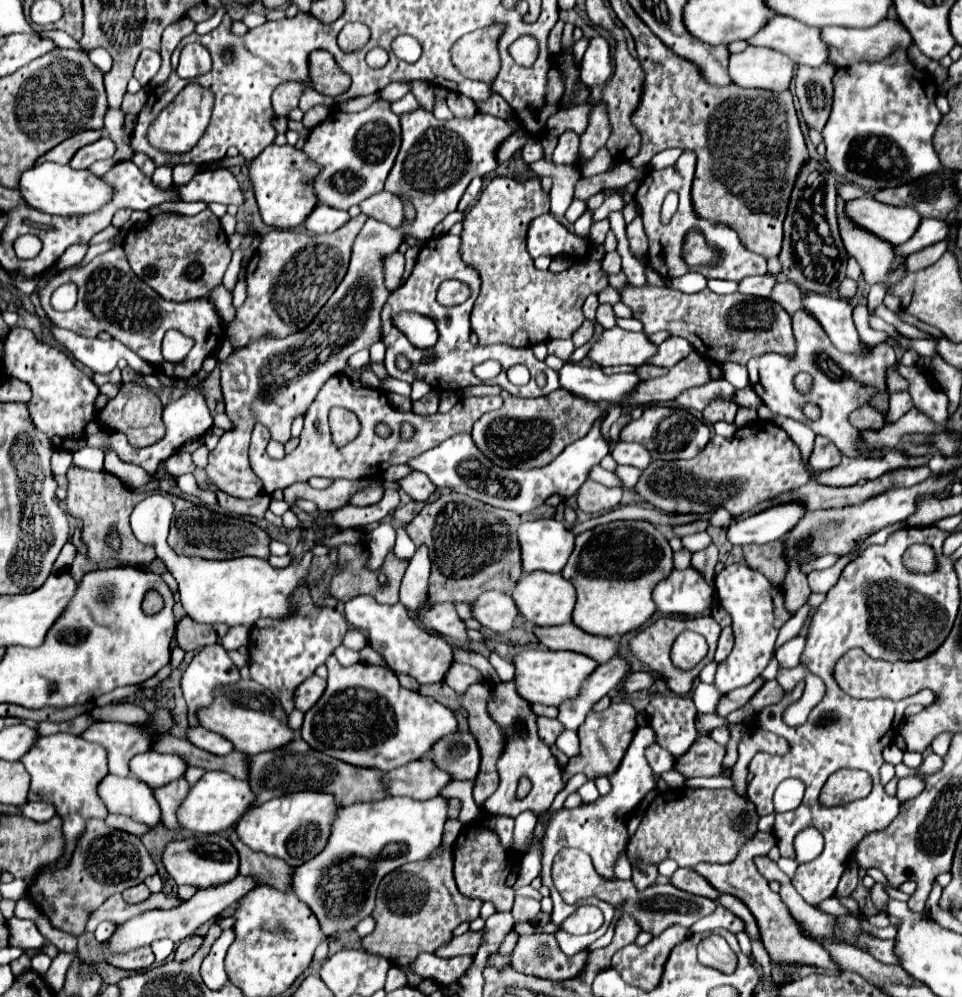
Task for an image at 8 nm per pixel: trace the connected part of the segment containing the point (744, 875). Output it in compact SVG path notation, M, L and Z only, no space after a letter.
M754 833L738 851L738 859L726 863L726 865L712 865L712 863L700 863L696 865L696 871L710 881L710 885L714 889L718 889L720 893L732 893L738 895L748 909L754 913L756 921L758 921L758 929L760 929L760 937L764 943L766 953L770 955L770 963L772 965L812 965L812 967L820 967L824 971L836 973L840 971L838 963L830 957L830 953L814 939L806 937L800 929L800 925L796 923L796 919L792 917L790 909L782 903L780 895L770 891L768 881L764 877L760 877L756 865L754 865L754 857L756 855L766 855L772 847L776 845L776 839L772 833Z

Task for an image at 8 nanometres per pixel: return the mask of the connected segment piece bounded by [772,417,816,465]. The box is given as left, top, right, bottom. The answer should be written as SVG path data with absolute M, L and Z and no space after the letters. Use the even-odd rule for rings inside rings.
M776 417L772 421L778 427L782 427L794 439L794 443L798 443L798 447L802 449L802 461L804 461L804 465L808 465L806 461L808 461L808 457L812 453L812 441L814 441L816 435L806 425L798 423L798 421L792 421L792 419L786 419L786 417Z

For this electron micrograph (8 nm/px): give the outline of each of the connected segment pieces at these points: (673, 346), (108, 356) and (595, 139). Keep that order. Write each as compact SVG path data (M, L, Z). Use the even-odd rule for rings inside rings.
M668 337L664 343L658 345L658 353L656 353L652 359L648 359L646 365L656 365L656 367L674 367L674 365L680 361L680 357L688 355L688 353L682 351L682 349L684 349L682 343L688 345L688 341L684 341L684 339L680 339L680 337Z
M56 325L50 327L50 335L62 343L82 365L86 365L92 373L108 375L116 369L116 363L120 359L127 359L131 369L142 375L154 373L154 367L141 359L136 353L132 353L126 345L120 345L120 341L100 341L100 339L88 339L80 337L68 329L60 329Z
M596 103L592 113L590 113L590 123L586 133L580 139L580 159L578 159L578 167L582 167L582 163L586 159L590 159L600 147L606 145L610 137L610 125L608 125L608 115L604 113L604 105Z

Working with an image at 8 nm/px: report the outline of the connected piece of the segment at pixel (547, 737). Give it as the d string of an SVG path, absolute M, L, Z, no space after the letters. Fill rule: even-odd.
M538 717L536 725L538 725L538 737L546 745L554 745L558 735L564 731L564 727L556 719L548 719L548 717Z

